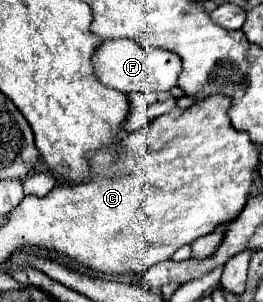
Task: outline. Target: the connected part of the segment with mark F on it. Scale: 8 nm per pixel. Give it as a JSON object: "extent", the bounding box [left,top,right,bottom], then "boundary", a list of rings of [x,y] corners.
{"extent":[93,39,181,93],"boundary":[[[129,39],[105,41],[95,55],[97,57],[93,57],[93,63],[99,81],[123,93],[169,91],[177,85],[177,79],[181,75],[181,57],[177,57],[177,53],[167,49],[145,49],[143,45],[137,45],[137,41]]]}

